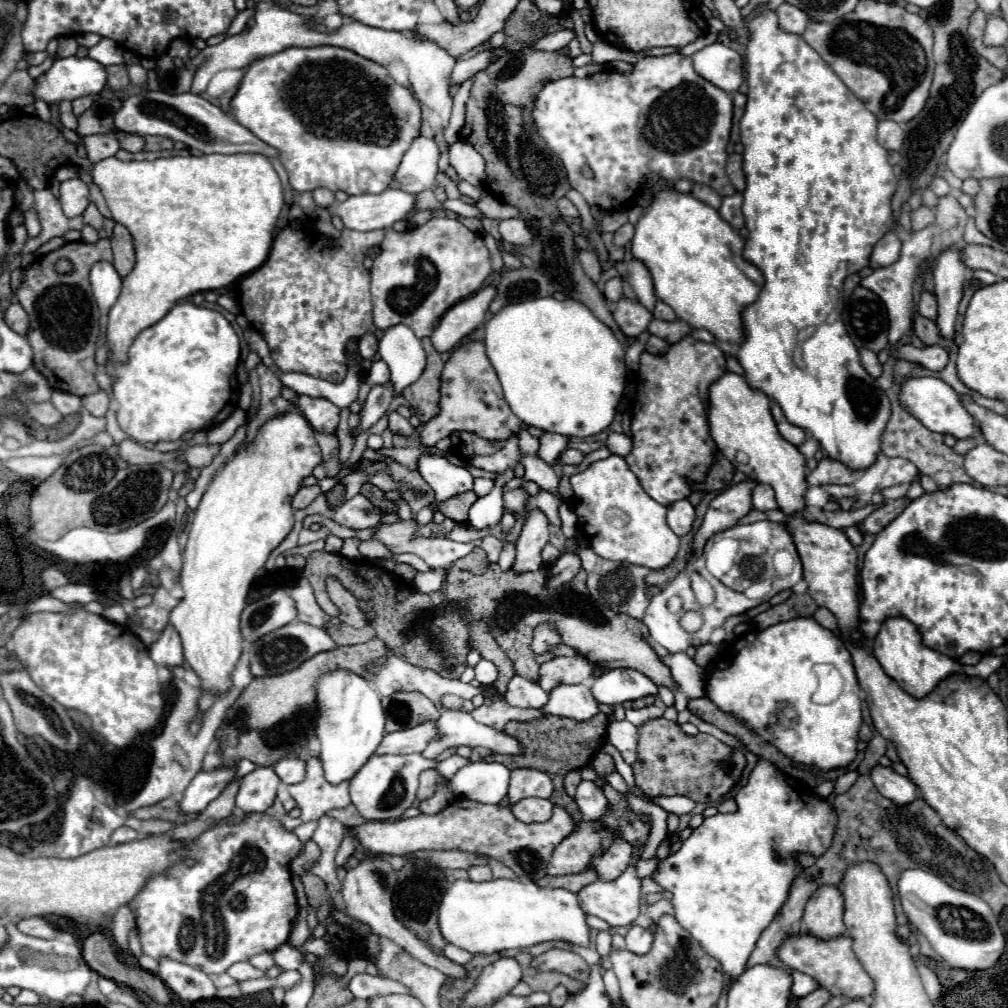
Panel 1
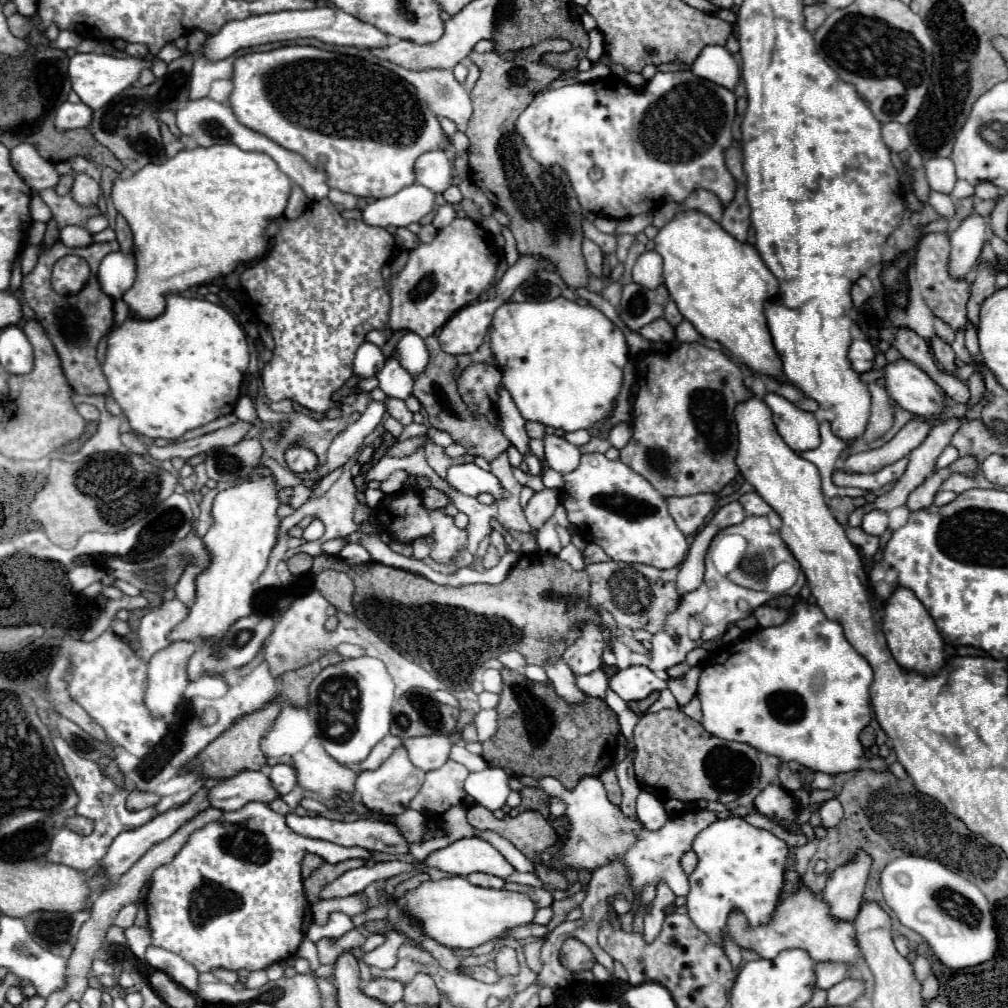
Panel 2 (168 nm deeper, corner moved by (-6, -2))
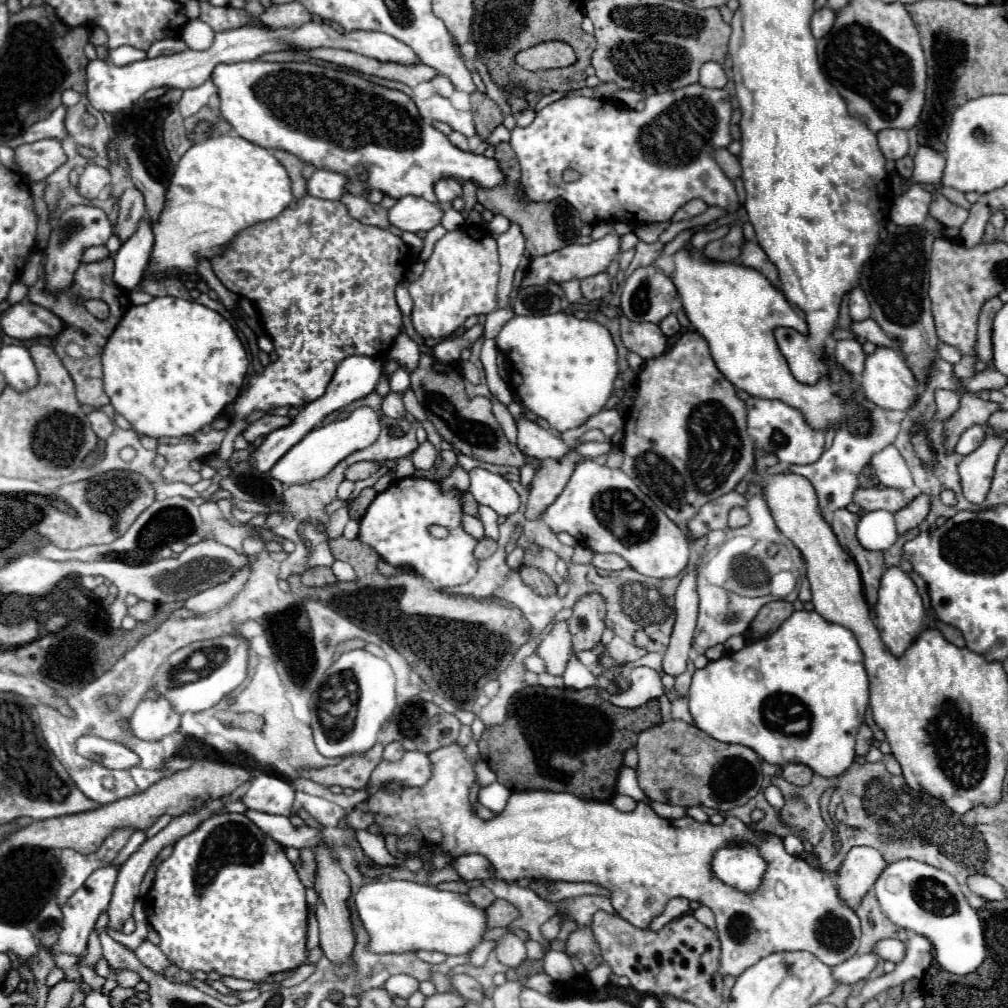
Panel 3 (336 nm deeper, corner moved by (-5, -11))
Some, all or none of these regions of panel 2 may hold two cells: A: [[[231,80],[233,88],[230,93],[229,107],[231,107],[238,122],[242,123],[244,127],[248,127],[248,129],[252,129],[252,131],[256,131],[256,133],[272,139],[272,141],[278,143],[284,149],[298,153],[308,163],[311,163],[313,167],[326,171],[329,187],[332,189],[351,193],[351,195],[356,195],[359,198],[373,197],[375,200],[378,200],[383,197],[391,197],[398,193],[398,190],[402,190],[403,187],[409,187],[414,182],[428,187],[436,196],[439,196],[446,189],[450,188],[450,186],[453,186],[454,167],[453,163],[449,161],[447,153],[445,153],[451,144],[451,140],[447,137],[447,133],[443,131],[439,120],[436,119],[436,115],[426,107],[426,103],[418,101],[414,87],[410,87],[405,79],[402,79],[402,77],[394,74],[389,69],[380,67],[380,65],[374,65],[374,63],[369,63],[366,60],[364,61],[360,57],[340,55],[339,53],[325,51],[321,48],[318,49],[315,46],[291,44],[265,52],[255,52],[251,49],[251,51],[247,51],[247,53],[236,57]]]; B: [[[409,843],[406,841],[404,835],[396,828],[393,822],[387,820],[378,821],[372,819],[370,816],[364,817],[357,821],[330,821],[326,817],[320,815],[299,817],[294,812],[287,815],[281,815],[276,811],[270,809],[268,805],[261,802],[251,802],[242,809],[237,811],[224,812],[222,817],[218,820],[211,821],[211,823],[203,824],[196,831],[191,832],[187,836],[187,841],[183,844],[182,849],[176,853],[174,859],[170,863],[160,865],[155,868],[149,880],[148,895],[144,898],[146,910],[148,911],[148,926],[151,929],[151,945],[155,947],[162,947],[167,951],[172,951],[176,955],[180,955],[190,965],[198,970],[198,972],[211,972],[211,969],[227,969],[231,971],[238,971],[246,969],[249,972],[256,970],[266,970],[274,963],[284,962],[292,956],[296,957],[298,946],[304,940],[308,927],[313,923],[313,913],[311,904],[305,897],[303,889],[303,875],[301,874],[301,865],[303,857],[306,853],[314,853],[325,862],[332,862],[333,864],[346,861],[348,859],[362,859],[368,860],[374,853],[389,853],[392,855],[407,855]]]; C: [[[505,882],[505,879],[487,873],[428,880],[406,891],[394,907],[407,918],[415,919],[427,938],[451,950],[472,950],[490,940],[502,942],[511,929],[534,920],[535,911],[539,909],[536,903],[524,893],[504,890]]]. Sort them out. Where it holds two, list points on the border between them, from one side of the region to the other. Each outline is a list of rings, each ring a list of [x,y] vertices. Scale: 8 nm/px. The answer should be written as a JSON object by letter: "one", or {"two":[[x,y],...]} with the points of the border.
{"A":{"two":[[444,151],[442,149],[430,150],[423,153],[416,160],[414,172],[417,181]]},"B":{"two":[[285,815],[285,823],[303,837],[330,840],[344,846],[362,846],[373,853]]},"C":{"two":[[466,877],[469,882],[477,886],[502,889]]}}

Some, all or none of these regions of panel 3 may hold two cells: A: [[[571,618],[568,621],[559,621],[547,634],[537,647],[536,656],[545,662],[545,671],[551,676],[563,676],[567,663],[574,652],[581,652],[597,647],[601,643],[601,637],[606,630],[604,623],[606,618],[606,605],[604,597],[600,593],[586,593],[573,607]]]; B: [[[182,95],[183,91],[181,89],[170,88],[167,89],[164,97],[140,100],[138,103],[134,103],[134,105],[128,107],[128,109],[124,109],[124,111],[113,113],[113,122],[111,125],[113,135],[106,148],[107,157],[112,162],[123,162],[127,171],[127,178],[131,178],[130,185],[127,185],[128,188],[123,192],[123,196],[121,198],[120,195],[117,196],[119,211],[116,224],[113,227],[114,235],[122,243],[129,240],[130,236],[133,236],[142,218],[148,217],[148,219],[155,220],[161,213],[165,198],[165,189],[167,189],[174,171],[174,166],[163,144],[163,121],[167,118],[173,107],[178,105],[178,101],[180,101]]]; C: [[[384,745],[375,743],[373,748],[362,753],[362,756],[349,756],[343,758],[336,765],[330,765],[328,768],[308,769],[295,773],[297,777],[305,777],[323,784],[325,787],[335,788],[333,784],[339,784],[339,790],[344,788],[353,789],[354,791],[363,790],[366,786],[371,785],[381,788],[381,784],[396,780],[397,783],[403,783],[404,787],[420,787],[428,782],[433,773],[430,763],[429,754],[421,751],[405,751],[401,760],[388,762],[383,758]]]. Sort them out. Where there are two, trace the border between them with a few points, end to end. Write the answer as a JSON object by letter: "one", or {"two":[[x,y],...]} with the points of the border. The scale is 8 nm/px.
{"A":{"two":[[568,621],[567,628],[571,636],[573,652]]},"B":{"two":[[129,185],[133,186],[141,194],[146,216]]},"C":{"two":[[383,758],[373,769],[368,780],[369,784]]}}

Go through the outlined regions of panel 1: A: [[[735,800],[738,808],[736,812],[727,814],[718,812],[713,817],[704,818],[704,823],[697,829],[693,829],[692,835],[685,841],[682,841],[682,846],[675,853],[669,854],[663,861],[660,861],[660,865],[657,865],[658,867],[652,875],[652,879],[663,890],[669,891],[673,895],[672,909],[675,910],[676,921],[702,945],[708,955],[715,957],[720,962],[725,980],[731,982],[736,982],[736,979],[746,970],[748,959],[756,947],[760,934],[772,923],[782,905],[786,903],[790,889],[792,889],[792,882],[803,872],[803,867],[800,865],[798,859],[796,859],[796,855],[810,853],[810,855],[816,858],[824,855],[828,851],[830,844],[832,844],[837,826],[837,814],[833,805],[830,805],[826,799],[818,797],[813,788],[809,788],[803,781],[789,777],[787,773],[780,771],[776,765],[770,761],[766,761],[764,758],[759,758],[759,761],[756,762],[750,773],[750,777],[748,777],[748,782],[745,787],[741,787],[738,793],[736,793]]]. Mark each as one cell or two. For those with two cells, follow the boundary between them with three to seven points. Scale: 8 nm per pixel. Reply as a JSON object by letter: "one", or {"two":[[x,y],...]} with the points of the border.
{"A":"one"}

